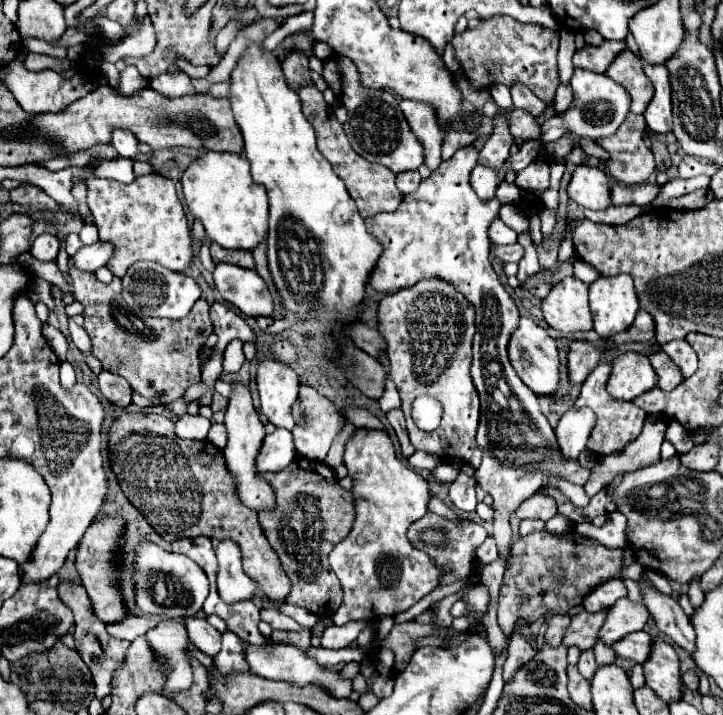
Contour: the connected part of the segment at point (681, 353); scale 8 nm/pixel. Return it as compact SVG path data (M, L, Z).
M686 340L666 342L662 346L662 352L666 352L670 356L670 360L674 360L674 364L680 368L680 372L682 372L684 378L692 376L692 372L696 370L698 358L696 358L696 352L690 348L690 344Z

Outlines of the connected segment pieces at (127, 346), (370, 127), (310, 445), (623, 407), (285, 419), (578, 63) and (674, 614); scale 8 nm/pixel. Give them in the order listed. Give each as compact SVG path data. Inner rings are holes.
M72 262L70 276L74 282L74 296L84 306L84 330L92 340L92 354L102 362L102 370L124 376L130 382L132 390L140 396L164 396L164 404L178 400L190 384L200 382L198 354L208 336L214 332L214 326L208 318L210 304L204 298L194 304L192 312L184 320L174 322L168 318L148 318L146 322L134 320L132 324L130 308L126 308L126 302L120 302L120 278L114 278L110 284L102 284L94 278L94 274L74 268Z
M332 56L330 60L324 62L324 80L338 94L340 102L348 110L344 132L356 154L360 154L366 160L388 166L396 174L404 170L418 170L418 166L424 162L422 144L418 144L418 138L414 136L414 132L410 132L410 126L406 124L406 118L398 106L396 96L392 96L386 90L362 88L356 76L354 62L344 56ZM334 60L336 60L336 66L334 66Z
M300 386L300 398L306 422L292 430L298 454L308 460L324 460L334 436L346 424L346 418L328 398L318 394L316 388Z
M610 362L606 364L600 364L598 368L592 370L592 374L586 378L584 386L582 386L582 392L576 400L576 408L592 408L594 414L596 414L596 426L588 438L588 444L586 448L594 454L594 456L606 456L606 454L614 454L614 452L622 452L622 448L630 442L630 440L636 440L640 430L642 430L642 424L644 424L644 418L646 418L646 412L640 410L638 406L634 404L628 404L628 402L622 402L622 400L614 400L608 392L606 392L606 380L608 380L608 374L610 374Z
M264 360L256 374L260 410L276 428L294 428L292 406L298 398L298 374L284 362Z
M604 40L600 46L586 46L584 50L578 50L572 58L576 68L586 68L596 74L606 74L606 68L610 62L618 56L618 52L624 52L628 46L626 42L610 42Z
M646 578L640 580L640 588L644 592L644 604L652 614L658 630L670 636L686 652L694 654L694 626L690 624L690 618L684 614L680 604L672 596L664 596L656 588L648 588Z

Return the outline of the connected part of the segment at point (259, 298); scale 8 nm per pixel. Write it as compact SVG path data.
M218 264L214 270L214 282L220 296L238 306L246 316L272 316L274 300L256 270L244 270L234 264Z

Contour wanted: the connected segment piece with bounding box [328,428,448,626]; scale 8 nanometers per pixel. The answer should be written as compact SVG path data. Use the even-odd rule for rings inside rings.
M356 430L354 438L346 444L344 464L354 480L356 520L352 532L328 556L330 568L344 590L342 606L332 616L336 626L352 620L374 622L378 616L396 616L440 586L442 574L448 572L426 552L414 548L406 536L410 524L426 516L430 488L420 474L396 458L388 434L380 430Z

